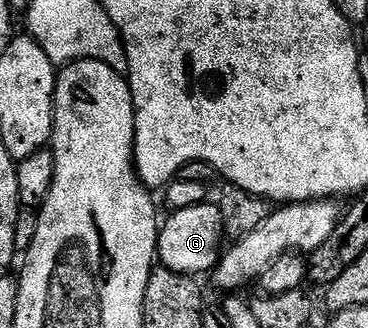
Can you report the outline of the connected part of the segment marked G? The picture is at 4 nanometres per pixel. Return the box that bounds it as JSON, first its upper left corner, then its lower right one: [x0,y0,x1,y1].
[158,201,225,277]

